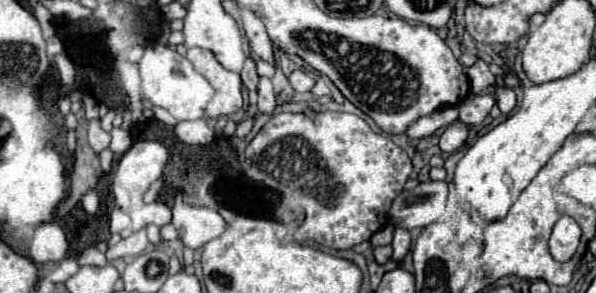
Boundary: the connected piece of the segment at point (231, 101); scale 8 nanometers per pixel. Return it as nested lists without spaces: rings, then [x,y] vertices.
[[[193,47],[187,51],[187,59],[193,63],[193,67],[213,85],[215,97],[205,109],[205,117],[221,117],[231,115],[241,109],[243,97],[241,97],[241,75],[231,73],[215,61],[213,53],[201,47]]]

